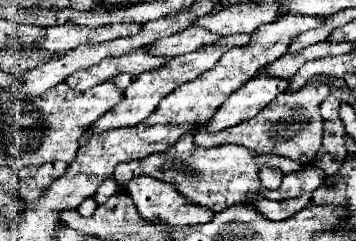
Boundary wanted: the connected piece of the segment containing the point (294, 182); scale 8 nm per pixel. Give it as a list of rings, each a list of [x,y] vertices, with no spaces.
[[[307,165],[299,173],[285,175],[279,189],[269,190],[261,186],[261,193],[269,200],[283,201],[283,199],[293,199],[293,197],[299,197],[299,195],[303,195],[307,191],[317,189],[321,185],[323,177],[325,177],[325,173],[319,167]]]

